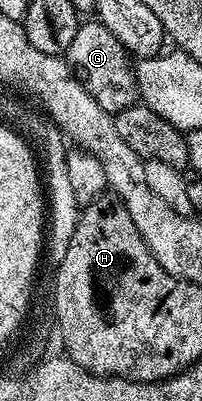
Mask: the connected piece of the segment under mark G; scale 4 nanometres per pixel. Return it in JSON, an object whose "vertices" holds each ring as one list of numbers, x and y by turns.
{"vertices":[[80,21,77,36,73,36,73,41,69,43,65,61,75,74,75,79,86,88,89,96,93,96,93,100,97,100,97,104,101,104,101,108,105,108,105,112,114,116,136,105,139,83,135,81,132,55,128,54,121,40,105,28,103,22]]}

